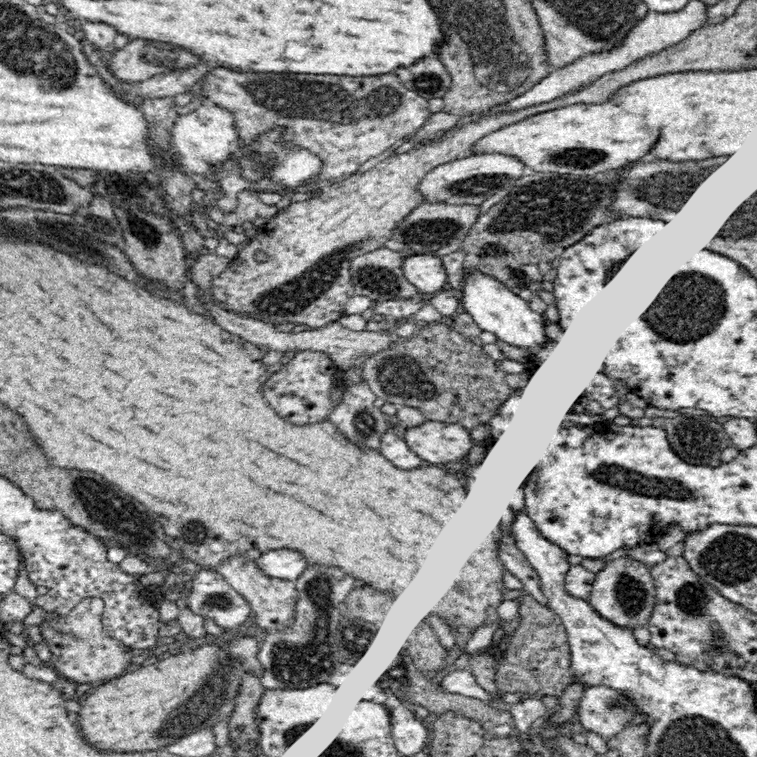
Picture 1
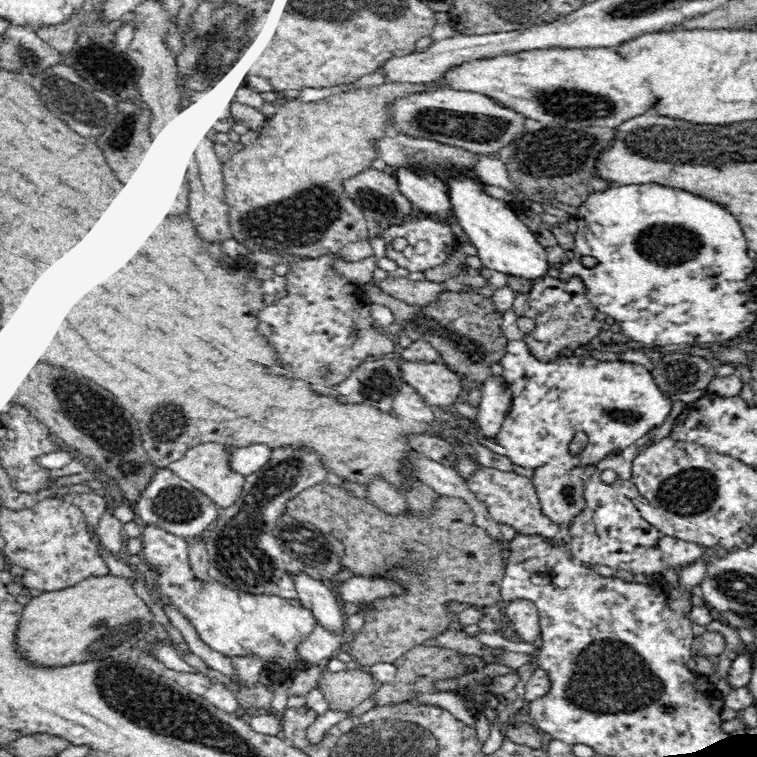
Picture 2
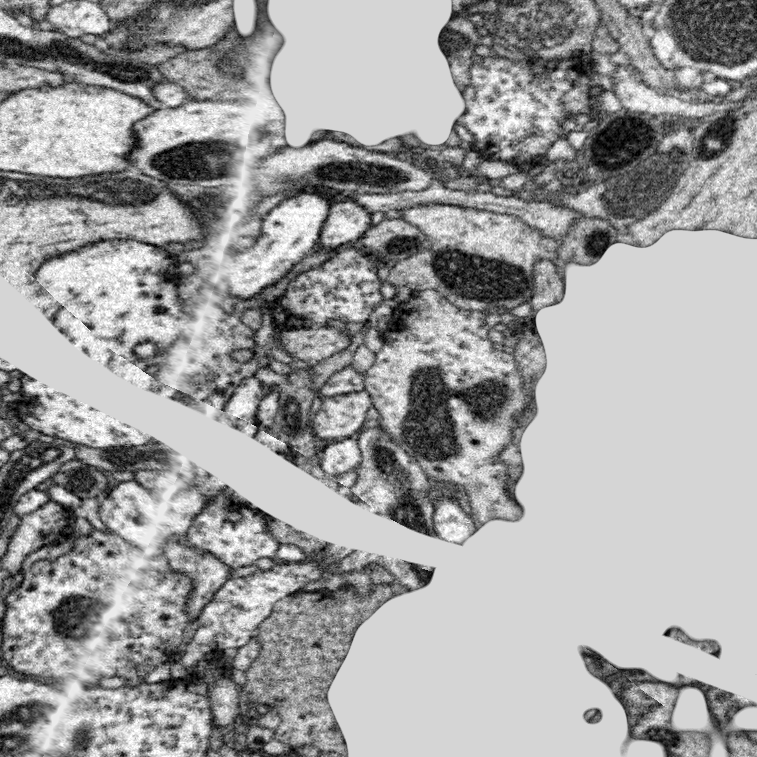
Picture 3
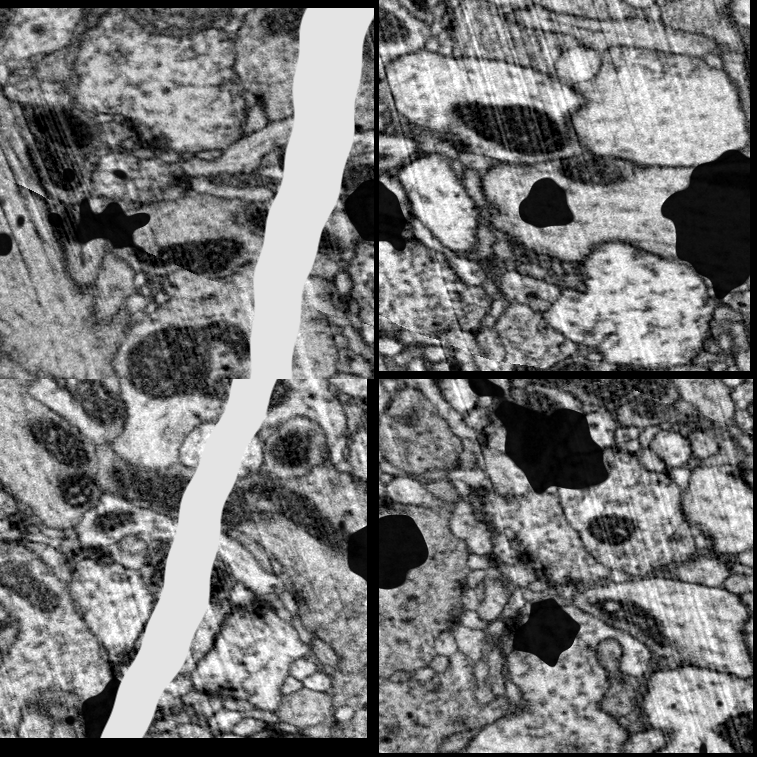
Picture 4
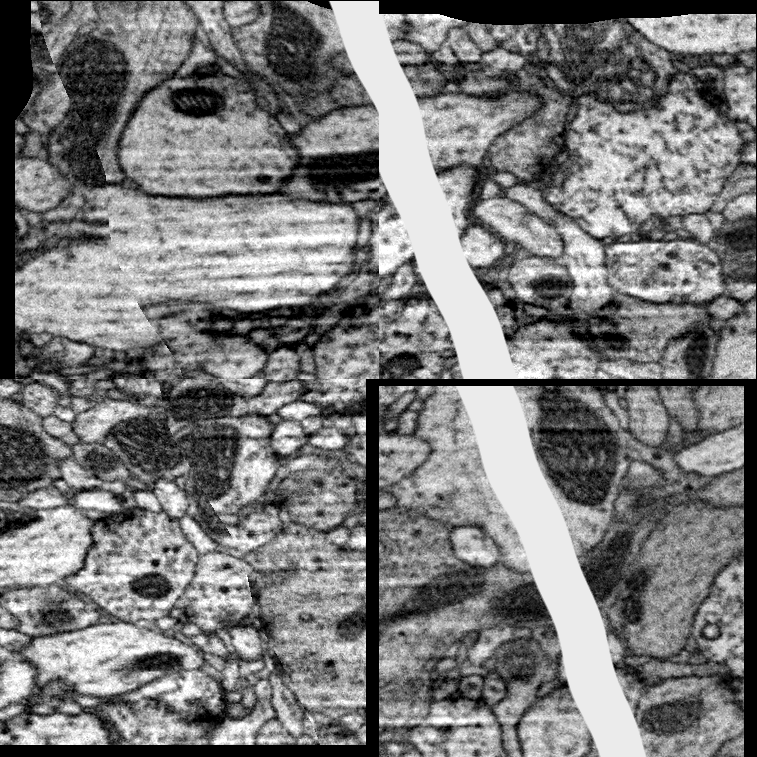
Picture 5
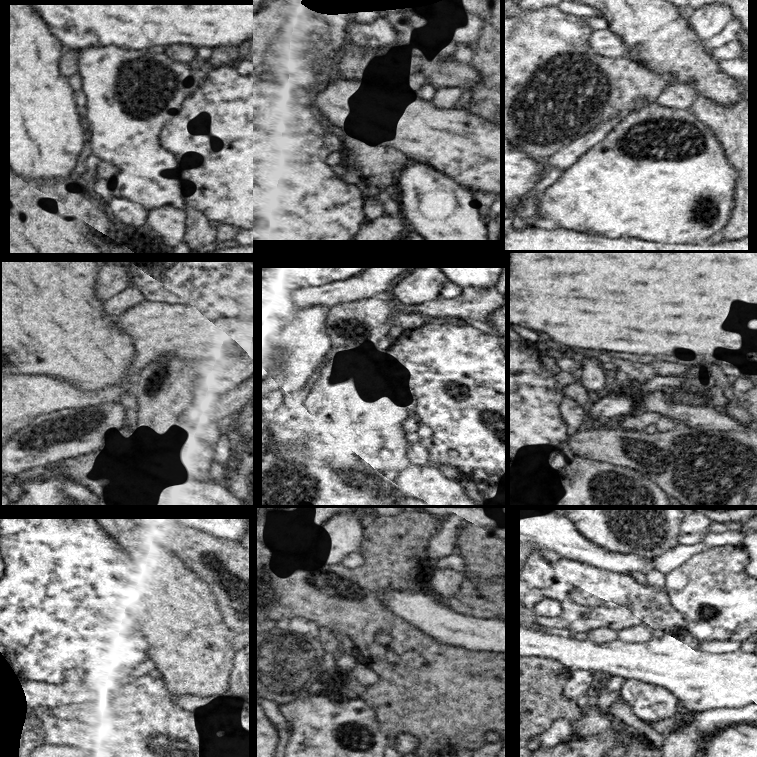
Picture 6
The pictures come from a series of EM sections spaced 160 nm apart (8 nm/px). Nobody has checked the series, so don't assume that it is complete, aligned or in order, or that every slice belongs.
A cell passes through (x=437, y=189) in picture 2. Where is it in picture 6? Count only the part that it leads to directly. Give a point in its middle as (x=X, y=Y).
(x=423, y=285)

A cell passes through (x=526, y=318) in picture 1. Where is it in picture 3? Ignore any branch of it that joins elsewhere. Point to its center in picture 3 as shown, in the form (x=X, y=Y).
(x=293, y=227)

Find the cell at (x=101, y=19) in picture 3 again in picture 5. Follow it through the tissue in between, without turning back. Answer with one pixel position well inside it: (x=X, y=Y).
(x=239, y=12)

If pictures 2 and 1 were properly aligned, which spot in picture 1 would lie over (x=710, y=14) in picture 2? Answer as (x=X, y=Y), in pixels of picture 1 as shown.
(x=668, y=53)

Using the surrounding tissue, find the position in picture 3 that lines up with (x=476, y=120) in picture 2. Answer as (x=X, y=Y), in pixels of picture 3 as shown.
(x=270, y=168)

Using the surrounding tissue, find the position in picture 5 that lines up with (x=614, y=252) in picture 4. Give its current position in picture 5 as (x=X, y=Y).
(x=206, y=285)

